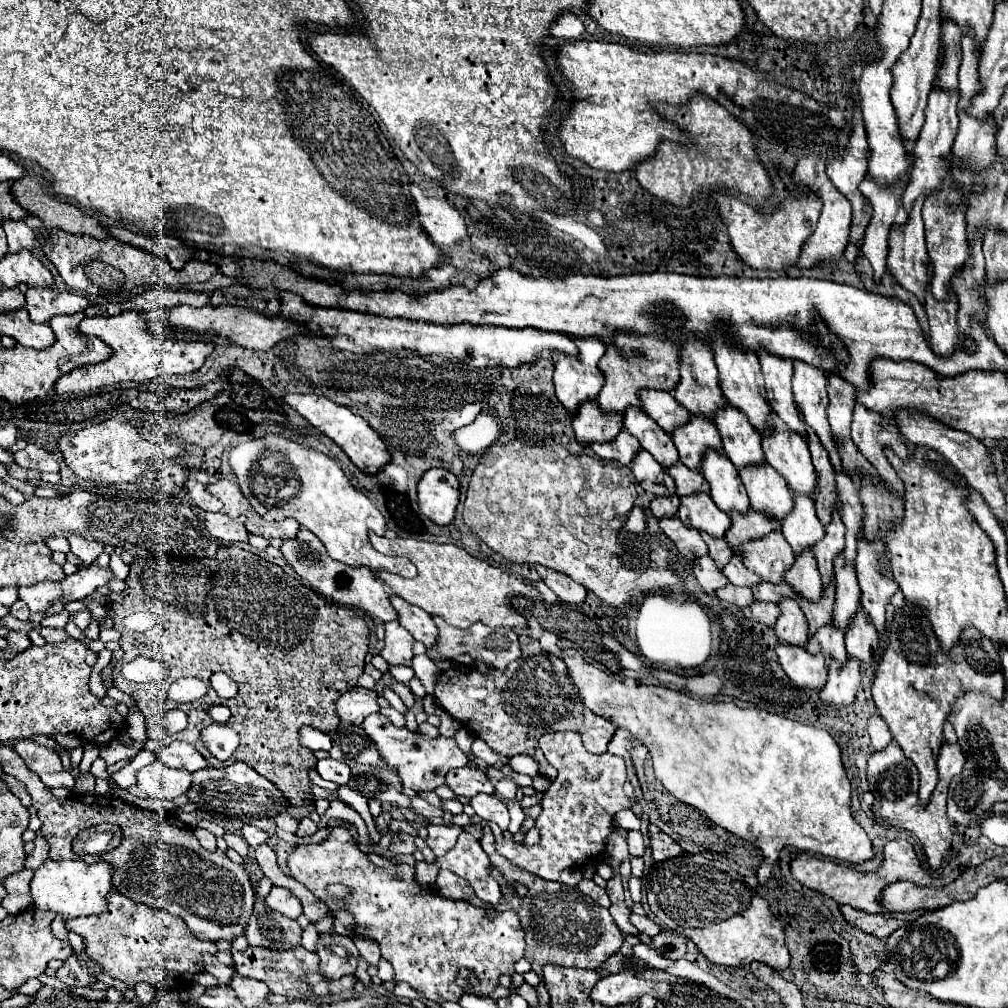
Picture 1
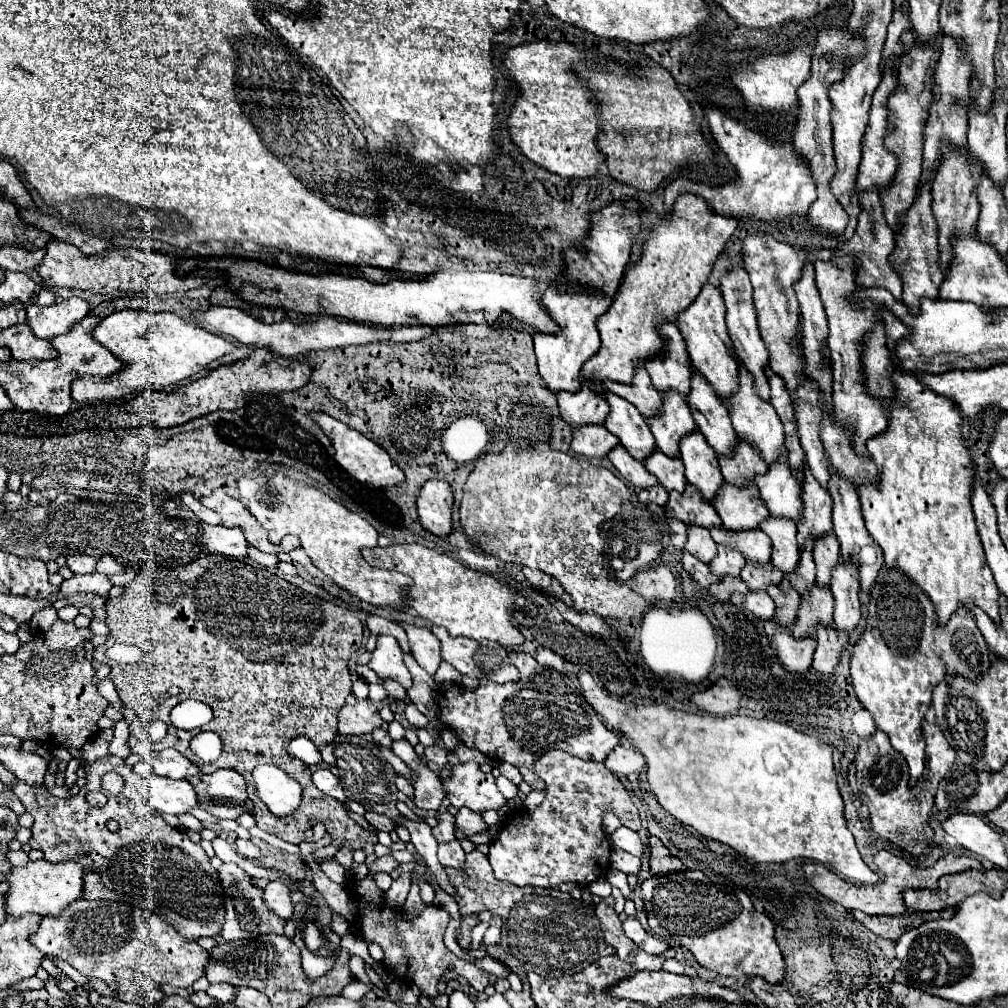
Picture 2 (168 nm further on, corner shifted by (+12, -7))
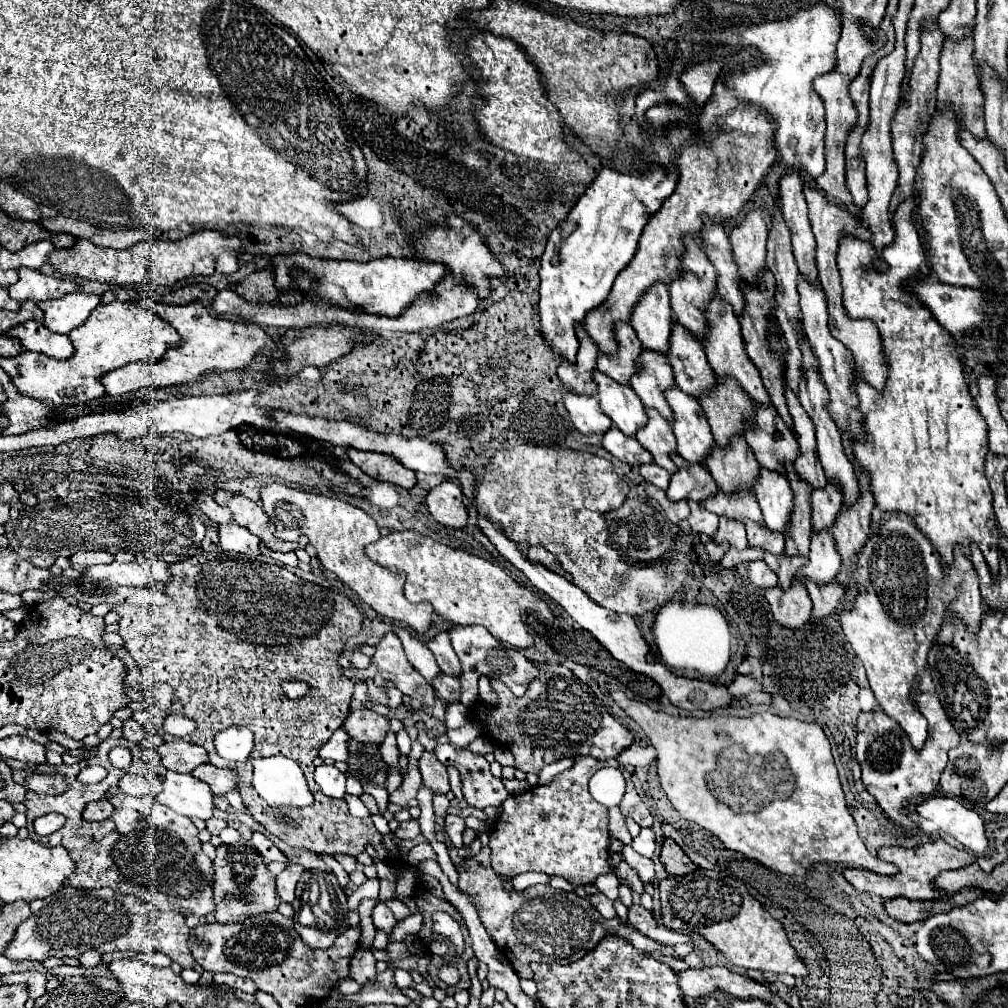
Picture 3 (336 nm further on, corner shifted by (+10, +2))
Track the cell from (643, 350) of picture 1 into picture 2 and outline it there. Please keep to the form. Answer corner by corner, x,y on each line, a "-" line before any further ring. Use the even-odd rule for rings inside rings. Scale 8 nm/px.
689,192
679,194
671,214
651,230
639,260
625,270
611,308
597,320
601,348
593,358
589,358
589,362
585,362
581,372
599,380
609,378
629,384
635,374
635,364
661,352
663,342
657,332
659,324
667,320
675,322
677,314
695,300
737,224
737,218
713,212
705,198

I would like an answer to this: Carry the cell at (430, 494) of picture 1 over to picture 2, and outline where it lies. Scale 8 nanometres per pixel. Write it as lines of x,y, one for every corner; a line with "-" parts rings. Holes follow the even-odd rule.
443,480
427,482
421,488
417,498
419,520
421,526
437,536
447,536
453,532
451,528
451,512
453,512
453,492
451,486

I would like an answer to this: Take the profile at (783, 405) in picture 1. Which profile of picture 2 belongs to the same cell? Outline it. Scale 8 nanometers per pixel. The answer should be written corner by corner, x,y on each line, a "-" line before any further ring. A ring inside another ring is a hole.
733,266
721,278
721,292
725,298
725,306
727,306
725,320
727,320
727,332
729,332
729,338
733,342
733,348
739,354
745,368
751,370
751,374
755,378
757,394
761,398
769,400
769,384
765,382
765,372
763,372
763,368
769,364
769,350
767,350
767,346
759,334
759,328
757,328
757,314
753,310
753,288
749,282
749,274
745,274
745,270
741,266

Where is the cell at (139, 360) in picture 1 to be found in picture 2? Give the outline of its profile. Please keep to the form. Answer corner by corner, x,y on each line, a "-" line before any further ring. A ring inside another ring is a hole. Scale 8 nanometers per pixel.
121,310
103,318
103,322
93,330
93,338
123,360
125,368
109,378
77,378
71,390
75,402
113,400
145,386
171,386
205,370
211,362
235,350
233,342
207,332
193,320
179,318
173,312
153,314
145,310

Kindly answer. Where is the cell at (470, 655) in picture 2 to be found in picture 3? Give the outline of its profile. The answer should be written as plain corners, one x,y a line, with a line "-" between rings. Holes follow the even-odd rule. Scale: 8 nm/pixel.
453,625
449,629
449,637
451,637
451,645
461,661
461,703
465,707
473,705
475,703
475,695
477,695
477,679
481,675
487,675
487,677
495,677
495,679
501,679
511,691
513,695
521,697
527,689
527,685
537,677
537,669
527,661
527,657
519,651
519,649
513,649
513,647
505,647
499,639
495,639
487,629
479,627
479,625

